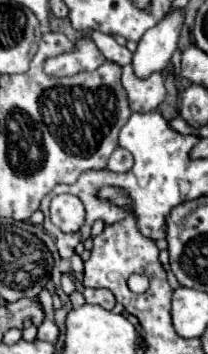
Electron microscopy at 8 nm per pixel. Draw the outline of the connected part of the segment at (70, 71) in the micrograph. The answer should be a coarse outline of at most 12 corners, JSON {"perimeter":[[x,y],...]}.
{"perimeter":[[84,37],[74,51],[48,59],[52,77],[94,71],[104,57],[94,41]]}

